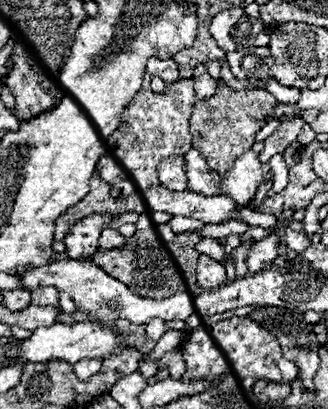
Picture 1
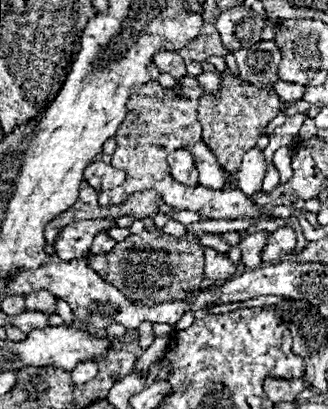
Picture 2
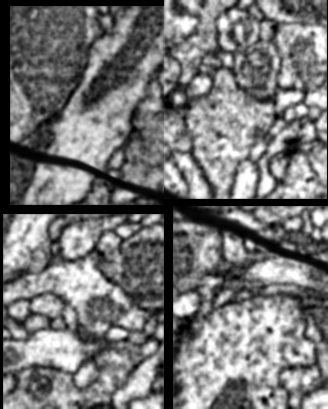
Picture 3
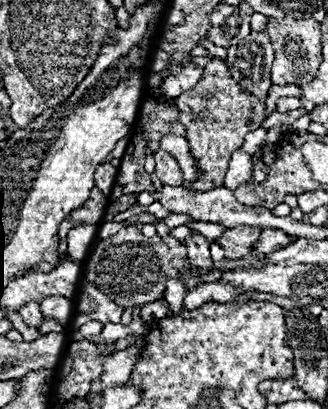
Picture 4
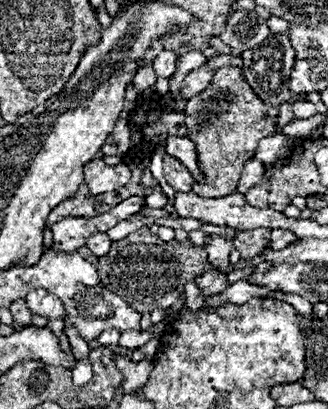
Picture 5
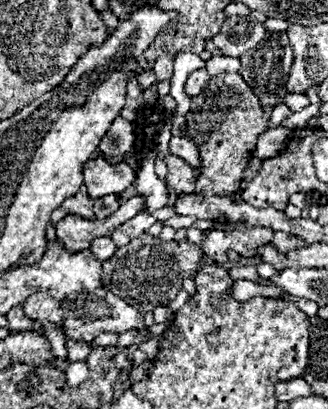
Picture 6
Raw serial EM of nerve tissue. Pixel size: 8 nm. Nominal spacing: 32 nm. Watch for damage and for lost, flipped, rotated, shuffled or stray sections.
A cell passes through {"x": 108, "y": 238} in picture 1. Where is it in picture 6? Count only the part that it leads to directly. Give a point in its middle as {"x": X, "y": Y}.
{"x": 104, "y": 249}

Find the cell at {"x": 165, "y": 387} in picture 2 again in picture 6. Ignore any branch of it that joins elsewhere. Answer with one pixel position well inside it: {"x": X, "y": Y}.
{"x": 132, "y": 408}

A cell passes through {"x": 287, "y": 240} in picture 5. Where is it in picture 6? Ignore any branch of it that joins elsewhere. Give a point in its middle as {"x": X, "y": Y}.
{"x": 283, "y": 243}

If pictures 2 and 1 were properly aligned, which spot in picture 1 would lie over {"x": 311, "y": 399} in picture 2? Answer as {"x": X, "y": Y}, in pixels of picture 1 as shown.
{"x": 301, "y": 404}

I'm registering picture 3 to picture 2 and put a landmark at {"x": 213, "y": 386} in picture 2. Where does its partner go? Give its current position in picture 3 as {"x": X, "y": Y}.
{"x": 230, "y": 382}

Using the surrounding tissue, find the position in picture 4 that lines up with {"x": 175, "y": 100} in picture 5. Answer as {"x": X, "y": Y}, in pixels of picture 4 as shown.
{"x": 164, "y": 96}

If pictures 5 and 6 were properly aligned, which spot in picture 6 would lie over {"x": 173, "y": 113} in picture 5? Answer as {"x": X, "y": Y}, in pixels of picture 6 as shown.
{"x": 175, "y": 115}

